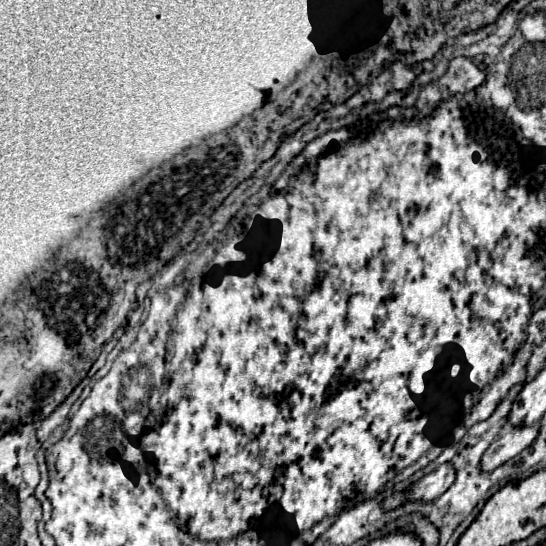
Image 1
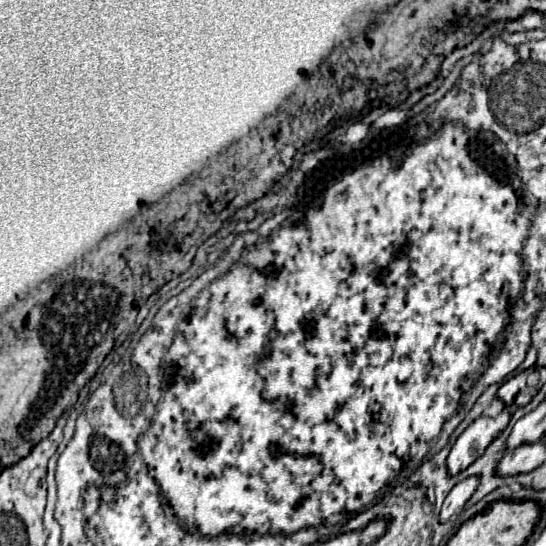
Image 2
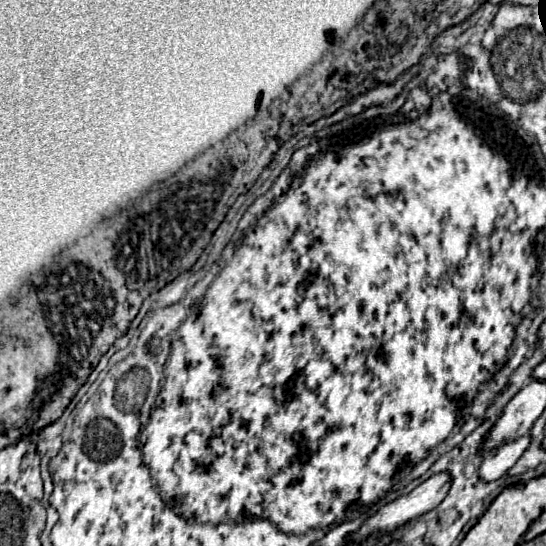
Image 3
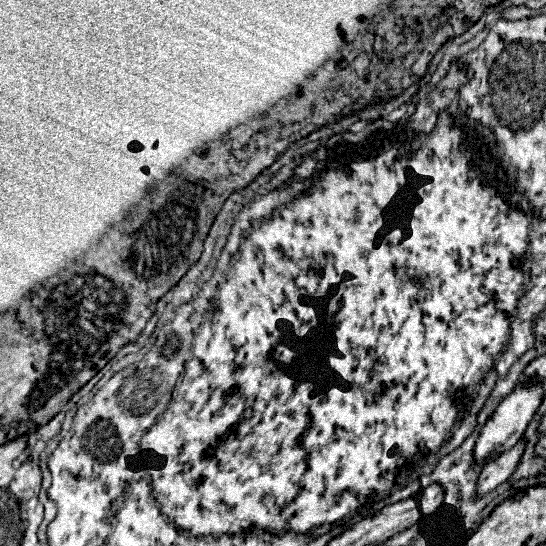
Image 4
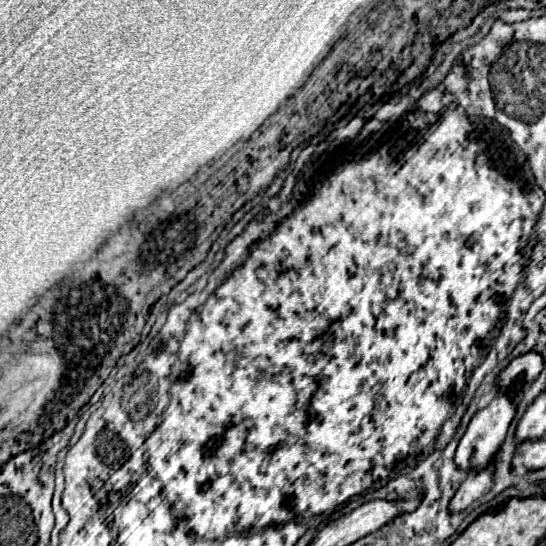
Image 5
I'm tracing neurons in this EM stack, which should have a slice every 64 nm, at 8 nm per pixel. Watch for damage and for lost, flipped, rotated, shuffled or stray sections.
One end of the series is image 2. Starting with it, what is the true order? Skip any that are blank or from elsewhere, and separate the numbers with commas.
2, 5, 4, 3, 1

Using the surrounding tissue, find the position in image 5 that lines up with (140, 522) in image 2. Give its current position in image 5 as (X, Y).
(146, 519)

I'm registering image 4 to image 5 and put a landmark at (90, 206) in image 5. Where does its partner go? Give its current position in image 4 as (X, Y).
(95, 206)

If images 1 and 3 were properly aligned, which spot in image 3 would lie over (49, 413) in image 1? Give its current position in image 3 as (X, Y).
(49, 416)

